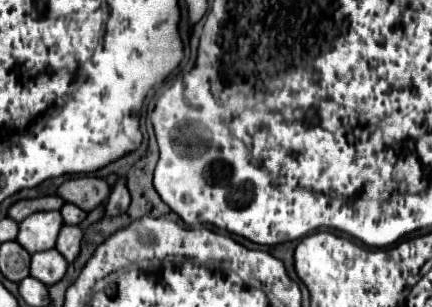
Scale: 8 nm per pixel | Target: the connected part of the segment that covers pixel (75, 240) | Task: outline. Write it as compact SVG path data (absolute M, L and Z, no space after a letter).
M63 226L55 248L67 258L67 262L73 262L81 252L81 240L83 240L83 230L79 226Z

